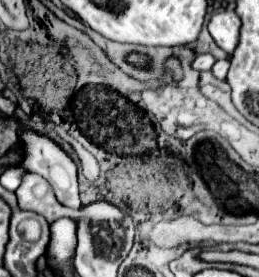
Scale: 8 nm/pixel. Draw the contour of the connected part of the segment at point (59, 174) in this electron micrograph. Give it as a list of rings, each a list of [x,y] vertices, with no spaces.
[[[23,130],[21,140],[25,142],[25,158],[21,162],[23,168],[47,178],[63,206],[81,208],[75,162],[43,134]]]

